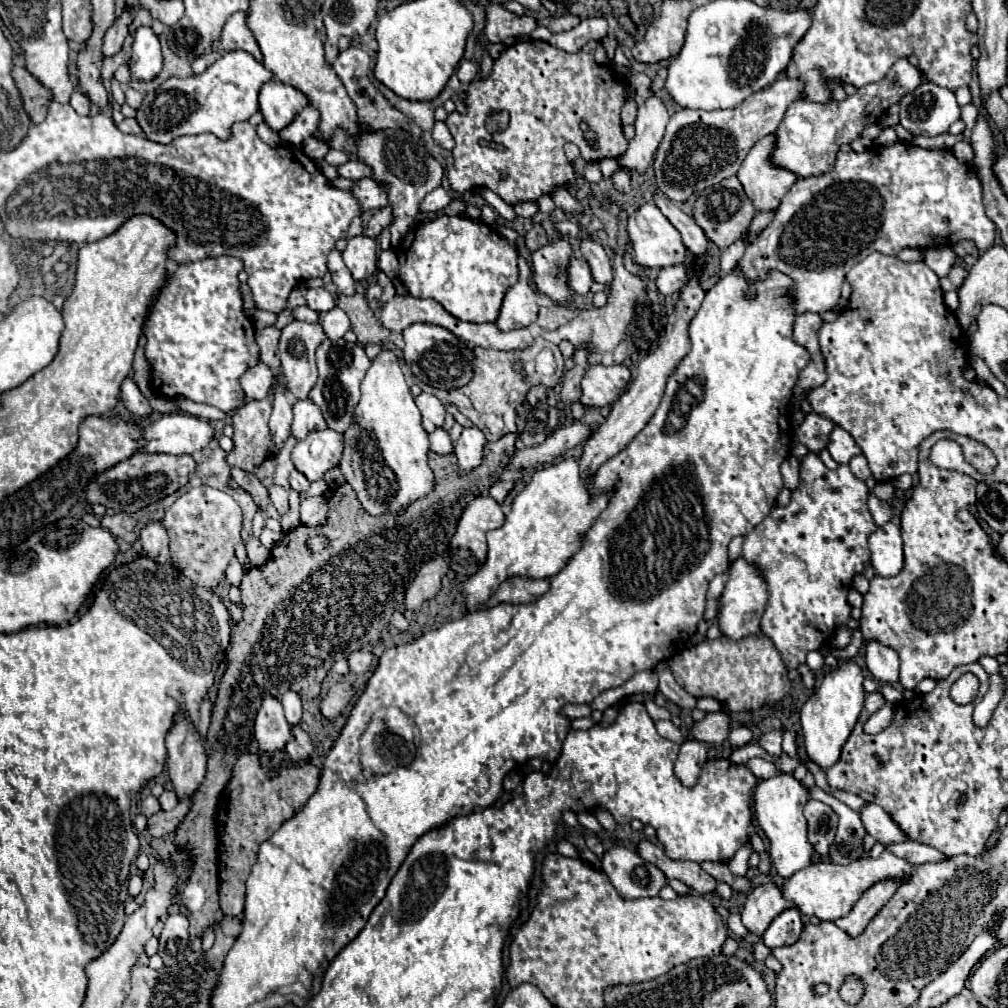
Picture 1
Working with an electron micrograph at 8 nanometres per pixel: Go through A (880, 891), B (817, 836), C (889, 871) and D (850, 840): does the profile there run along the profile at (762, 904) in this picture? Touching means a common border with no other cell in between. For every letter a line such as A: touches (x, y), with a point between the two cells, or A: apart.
A: apart
B: apart
C: touches (785, 898)
D: apart

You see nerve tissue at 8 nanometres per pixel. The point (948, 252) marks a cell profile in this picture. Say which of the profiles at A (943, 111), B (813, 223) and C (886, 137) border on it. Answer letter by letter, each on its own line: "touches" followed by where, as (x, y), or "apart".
A: apart
B: touches (937, 246)
C: apart

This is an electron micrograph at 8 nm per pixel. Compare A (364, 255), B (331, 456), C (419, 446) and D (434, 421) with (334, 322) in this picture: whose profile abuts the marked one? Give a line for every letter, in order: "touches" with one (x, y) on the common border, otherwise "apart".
A: apart
B: apart
C: apart
D: apart

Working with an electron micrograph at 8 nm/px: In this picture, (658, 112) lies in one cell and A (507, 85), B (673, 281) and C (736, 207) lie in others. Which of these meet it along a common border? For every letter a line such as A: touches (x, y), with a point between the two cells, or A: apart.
A: touches (624, 151)
B: apart
C: apart

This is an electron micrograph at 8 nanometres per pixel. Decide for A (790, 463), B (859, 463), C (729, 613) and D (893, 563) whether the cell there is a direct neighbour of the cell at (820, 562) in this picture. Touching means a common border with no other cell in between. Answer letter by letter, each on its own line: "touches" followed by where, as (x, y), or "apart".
A: touches (798, 475)
B: touches (853, 473)
C: touches (766, 588)
D: touches (867, 543)

